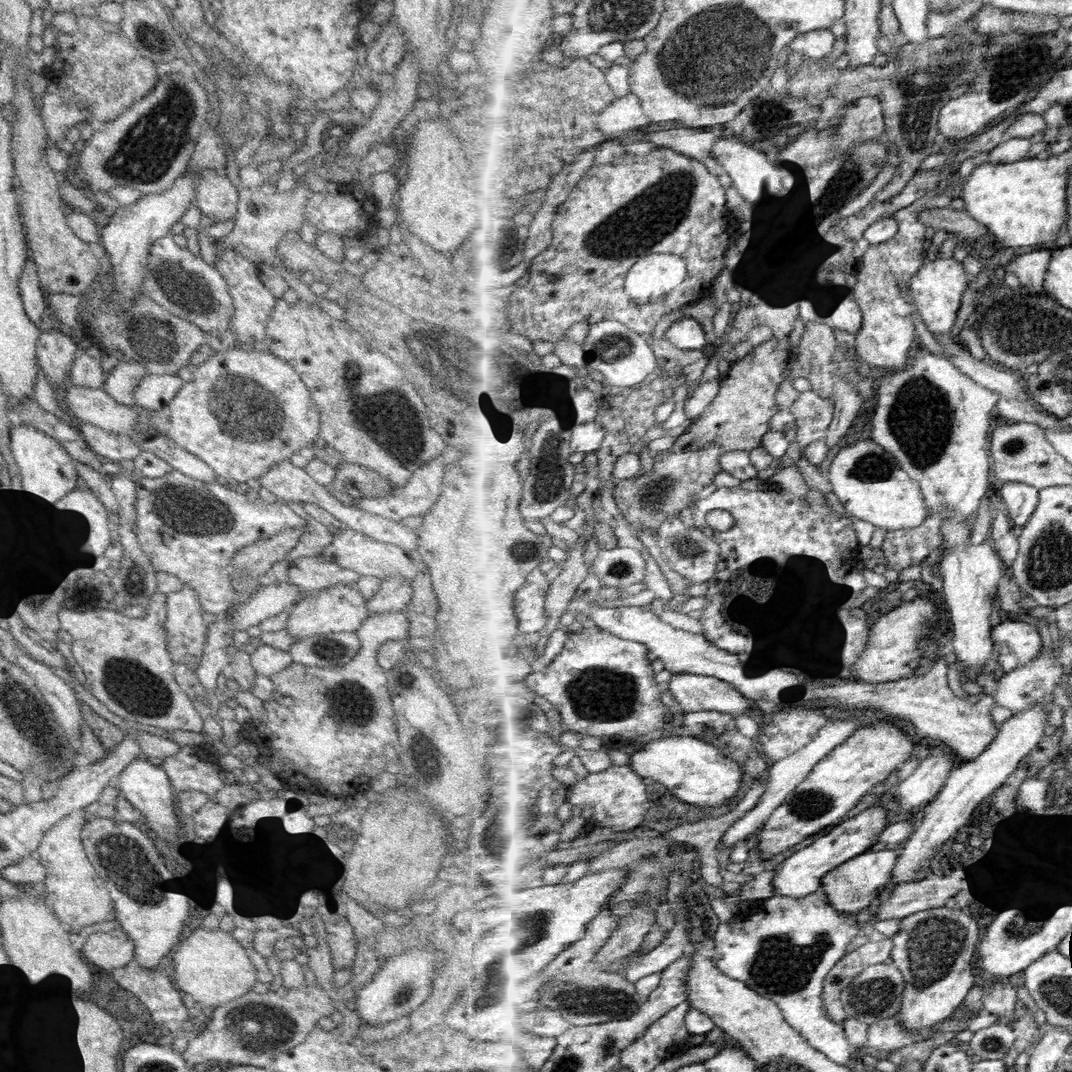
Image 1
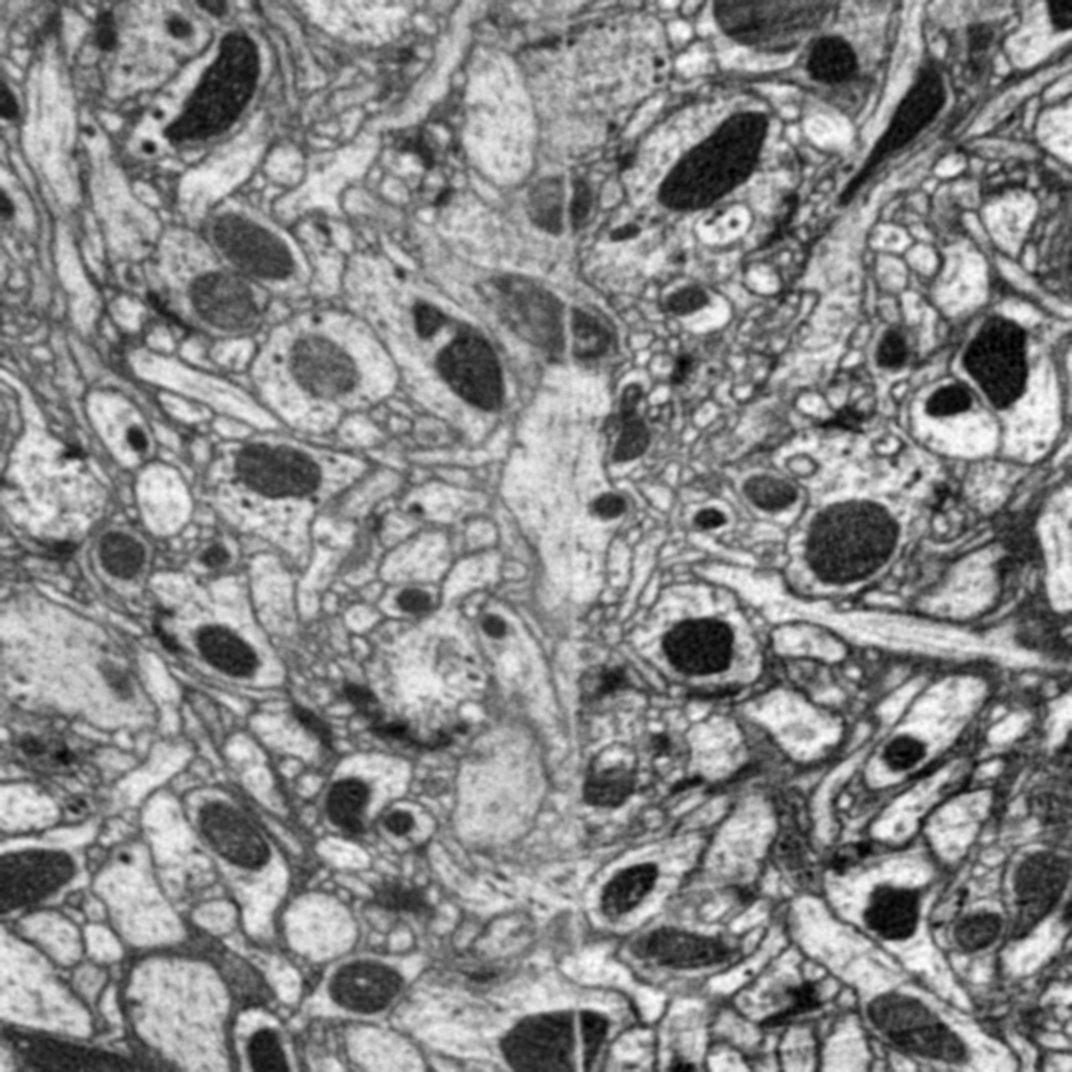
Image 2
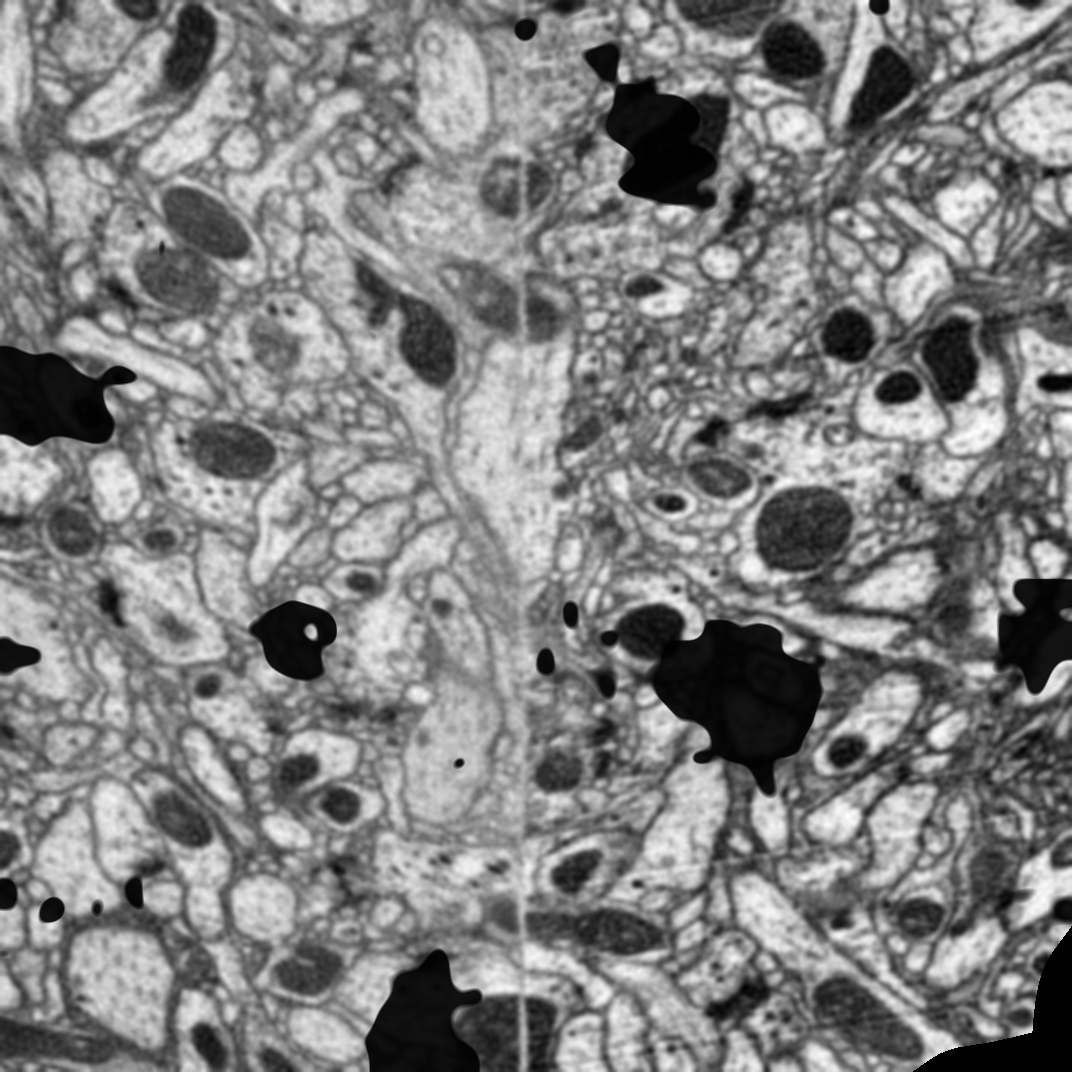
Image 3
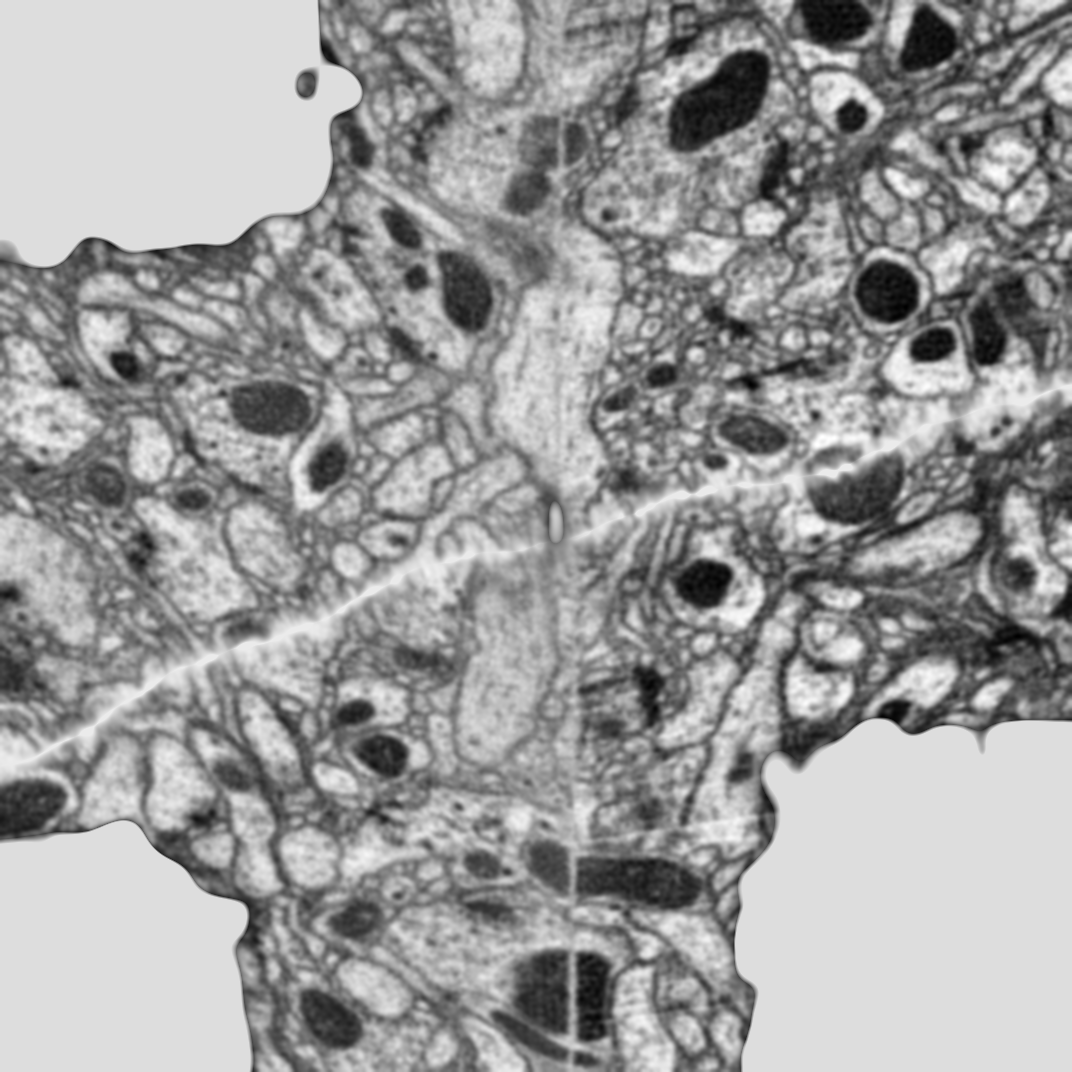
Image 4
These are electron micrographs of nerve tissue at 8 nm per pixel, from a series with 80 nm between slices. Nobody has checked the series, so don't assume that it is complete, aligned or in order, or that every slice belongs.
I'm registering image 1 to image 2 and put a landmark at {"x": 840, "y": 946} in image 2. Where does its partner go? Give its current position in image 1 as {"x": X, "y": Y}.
{"x": 731, "y": 1003}

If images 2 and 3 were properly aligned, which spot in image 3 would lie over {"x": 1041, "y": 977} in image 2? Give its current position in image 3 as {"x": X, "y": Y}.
{"x": 986, "y": 967}

